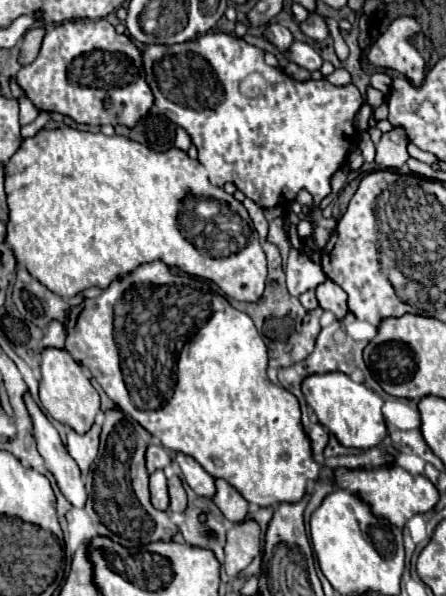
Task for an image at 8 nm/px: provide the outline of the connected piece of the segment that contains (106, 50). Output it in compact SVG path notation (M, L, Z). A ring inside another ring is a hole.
M65 20L57 26L53 26L45 38L39 56L29 64L23 66L17 76L17 84L25 92L25 96L39 108L47 112L61 112L65 116L71 116L77 122L85 124L123 124L127 128L137 126L137 122L151 110L155 98L153 92L145 80L145 68L143 68L143 54L135 46L135 42L127 34L117 34L115 28L107 20ZM109 96L113 106L109 110L103 108L103 98Z

